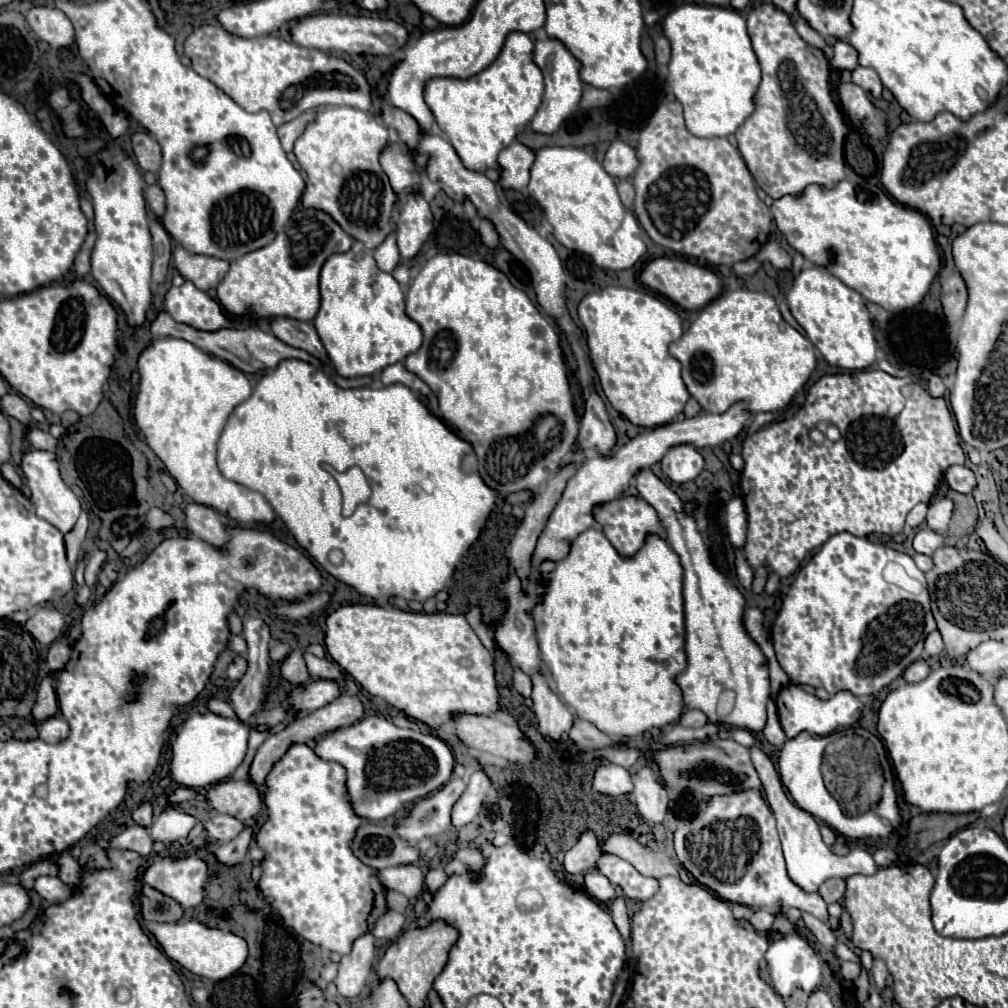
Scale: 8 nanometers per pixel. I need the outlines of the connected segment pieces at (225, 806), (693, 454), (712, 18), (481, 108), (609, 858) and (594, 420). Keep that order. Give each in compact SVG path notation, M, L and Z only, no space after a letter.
M233 779L213 785L207 791L207 801L217 813L241 817L241 821L253 819L263 805L257 787L253 787L249 781L233 781Z
M679 445L661 459L661 469L675 483L693 481L703 471L703 457L695 447Z
M683 5L663 21L663 33L671 41L669 85L683 105L687 129L695 137L729 137L751 117L761 69L751 47L745 19L731 7Z
M515 31L515 33L509 33L509 37L503 45L503 51L485 71L481 71L469 79L437 77L437 79L429 79L425 83L425 101L435 115L439 129L447 135L449 143L455 147L457 155L461 157L461 161L467 169L481 171L481 173L485 173L487 169L501 171L501 167L497 165L499 151L505 149L507 145L511 145L517 139L517 135L525 131L525 127L529 125L537 107L541 105L543 75L541 75L539 67L531 61L531 53L533 53L533 41L529 39L529 35Z
M603 853L599 859L597 859L597 871L601 875L605 875L613 887L621 887L623 895L627 899L635 899L635 901L645 901L649 897L655 895L655 891L659 889L659 883L657 879L653 877L645 877L645 875L639 875L639 871L623 861L621 857L617 855L607 855Z
M591 393L585 405L585 415L581 419L577 441L583 449L593 449L597 453L609 453L615 447L615 441L617 441L615 429L597 393Z

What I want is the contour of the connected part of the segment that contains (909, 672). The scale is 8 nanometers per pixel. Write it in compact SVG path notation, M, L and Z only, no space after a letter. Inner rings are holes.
M919 659L919 661L915 661L913 665L909 665L909 667L905 669L903 679L905 679L907 683L917 683L917 681L923 681L925 677L929 677L931 671L933 671L933 667L931 667L925 659Z

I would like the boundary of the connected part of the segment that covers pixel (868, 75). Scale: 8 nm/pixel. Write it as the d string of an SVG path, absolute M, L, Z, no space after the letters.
M857 65L857 67L853 69L853 83L857 83L859 87L863 87L863 89L865 89L867 93L871 93L875 99L881 97L883 85L881 85L879 75L877 75L873 69Z

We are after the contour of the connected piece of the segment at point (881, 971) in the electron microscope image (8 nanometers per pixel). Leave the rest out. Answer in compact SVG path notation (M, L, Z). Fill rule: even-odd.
M873 959L873 967L871 967L871 979L873 979L873 983L877 985L877 987L875 987L877 991L881 991L881 989L887 985L887 975L889 975L887 965L885 965L881 959Z

